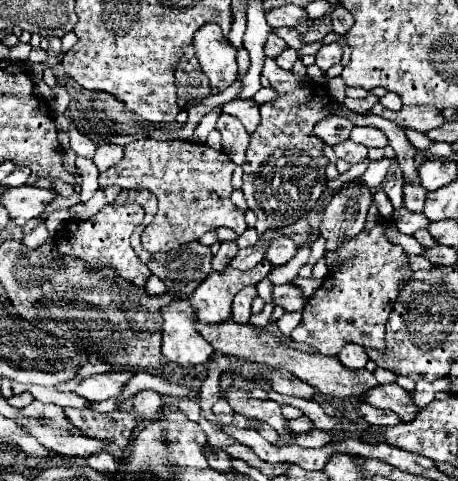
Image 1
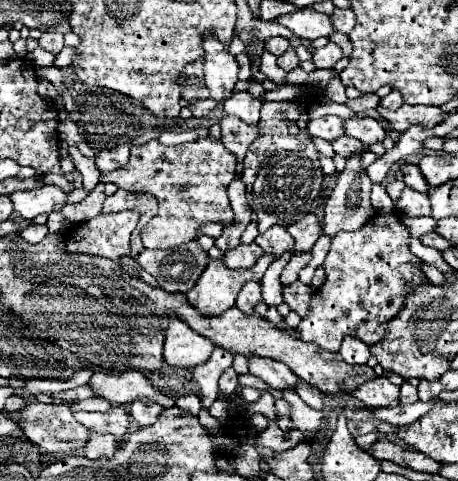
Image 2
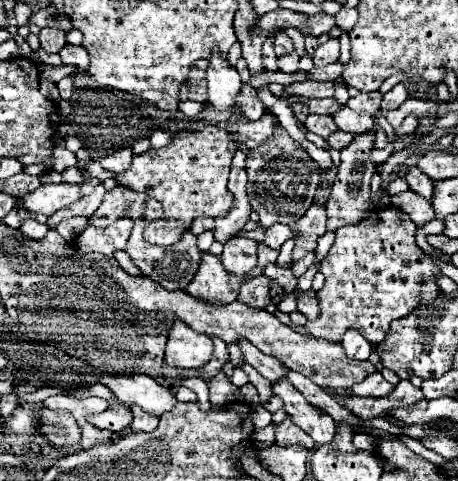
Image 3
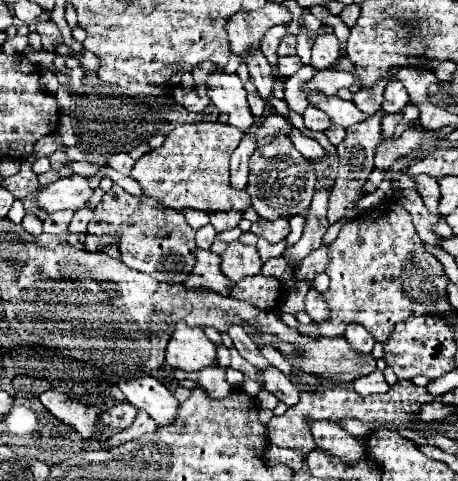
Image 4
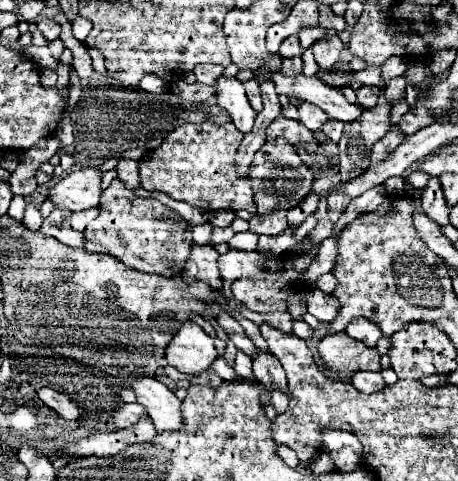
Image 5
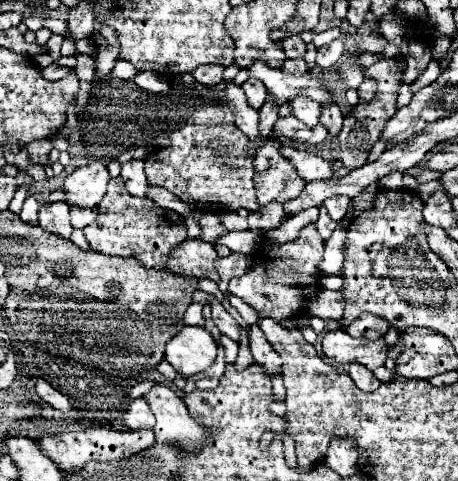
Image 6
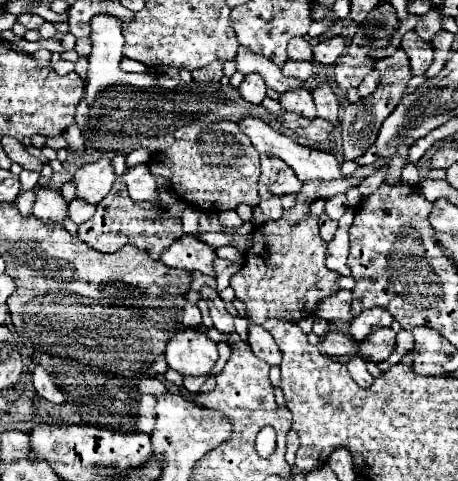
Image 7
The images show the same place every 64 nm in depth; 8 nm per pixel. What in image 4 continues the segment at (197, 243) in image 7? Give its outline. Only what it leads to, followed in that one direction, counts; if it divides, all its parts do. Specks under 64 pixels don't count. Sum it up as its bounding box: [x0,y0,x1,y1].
[186,250,234,296]

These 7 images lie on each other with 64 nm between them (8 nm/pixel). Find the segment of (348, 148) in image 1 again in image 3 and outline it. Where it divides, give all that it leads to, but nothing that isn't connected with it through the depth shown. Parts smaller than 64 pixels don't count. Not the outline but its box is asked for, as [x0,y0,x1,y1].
[328,130,352,150]

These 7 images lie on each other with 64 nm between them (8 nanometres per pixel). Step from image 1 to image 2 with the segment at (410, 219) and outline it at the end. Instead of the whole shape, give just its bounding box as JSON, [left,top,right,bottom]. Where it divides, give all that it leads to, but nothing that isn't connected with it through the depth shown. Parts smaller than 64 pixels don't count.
[402,214,436,238]

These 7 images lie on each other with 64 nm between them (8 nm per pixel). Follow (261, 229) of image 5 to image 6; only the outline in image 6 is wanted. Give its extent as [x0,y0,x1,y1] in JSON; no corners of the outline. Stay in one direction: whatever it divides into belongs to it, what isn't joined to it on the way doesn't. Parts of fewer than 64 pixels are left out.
[248,202,286,232]

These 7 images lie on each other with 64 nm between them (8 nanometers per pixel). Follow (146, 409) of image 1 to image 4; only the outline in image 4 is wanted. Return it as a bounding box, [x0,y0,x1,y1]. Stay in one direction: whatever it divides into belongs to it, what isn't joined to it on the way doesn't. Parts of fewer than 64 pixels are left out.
[106,410,158,448]

